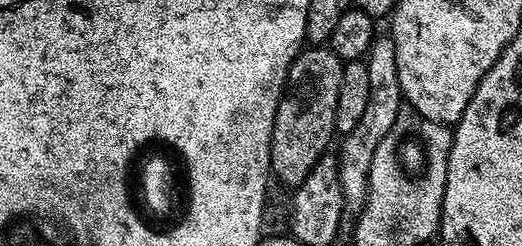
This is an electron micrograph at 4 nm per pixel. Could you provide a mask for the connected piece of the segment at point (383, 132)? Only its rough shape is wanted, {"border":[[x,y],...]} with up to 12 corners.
{"border":[[375,38],[366,108],[337,152],[342,196],[366,206],[374,151],[404,107],[394,40]]}

